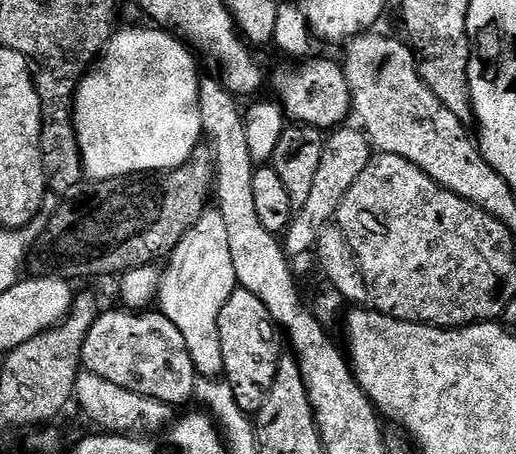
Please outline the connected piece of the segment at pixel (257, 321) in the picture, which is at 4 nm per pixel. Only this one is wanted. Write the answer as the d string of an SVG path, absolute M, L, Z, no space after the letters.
M237 288L220 312L219 336L223 348L224 381L232 388L236 404L240 404L242 411L257 415L258 410L264 408L264 400L268 400L268 392L272 392L276 368L284 353L283 339L270 319L268 308L264 308L252 292Z

